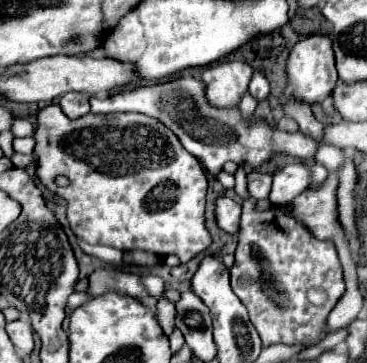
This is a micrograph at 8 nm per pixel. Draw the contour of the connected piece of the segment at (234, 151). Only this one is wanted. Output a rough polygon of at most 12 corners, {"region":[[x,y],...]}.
{"region":[[195,77],[91,97],[91,113],[163,121],[217,175],[271,153],[309,159],[317,141],[239,109],[211,109]]}

